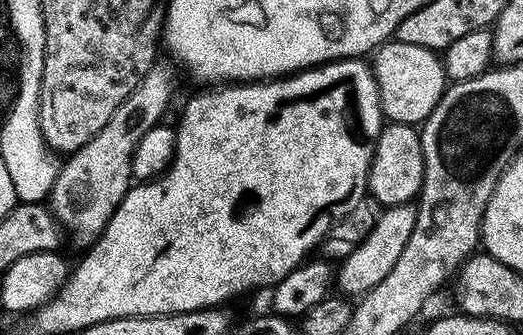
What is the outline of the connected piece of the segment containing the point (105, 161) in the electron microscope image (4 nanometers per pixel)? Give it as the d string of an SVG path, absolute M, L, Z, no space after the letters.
M150 66L142 75L136 89L123 101L111 121L91 137L79 150L72 152L69 159L60 164L53 178L47 206L58 224L81 246L88 249L101 235L110 216L130 189L132 155L137 140L152 127L158 126L169 107L173 95L173 75L165 67Z

